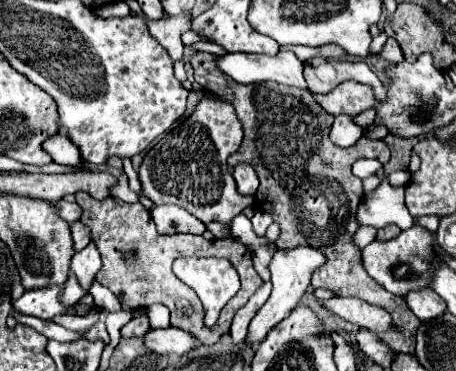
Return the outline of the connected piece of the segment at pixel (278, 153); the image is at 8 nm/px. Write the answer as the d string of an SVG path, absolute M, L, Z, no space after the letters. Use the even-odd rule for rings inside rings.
M194 53L190 63L194 67L194 79L204 89L210 89L230 101L236 109L244 129L244 141L228 159L228 165L236 167L240 163L248 163L254 167L260 179L256 209L270 213L282 229L276 247L294 249L298 245L308 245L324 253L326 263L312 273L312 287L328 289L336 297L358 297L370 305L386 309L396 329L386 331L386 335L376 333L378 339L396 353L414 355L420 319L408 309L402 297L388 293L382 285L376 285L368 273L364 273L364 267L360 265L360 249L352 245L352 233L358 229L354 213L364 195L362 179L352 173L352 165L362 157L386 163L390 159L388 145L378 139L340 149L328 137L334 117L318 105L310 89L298 89L274 81L252 85L236 83L216 69L210 53Z

